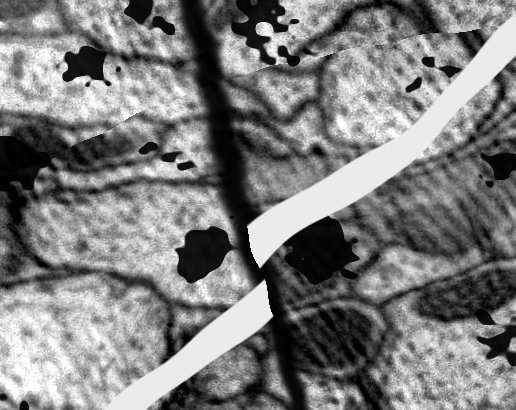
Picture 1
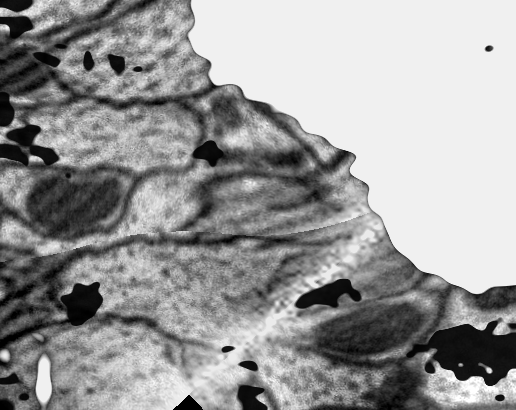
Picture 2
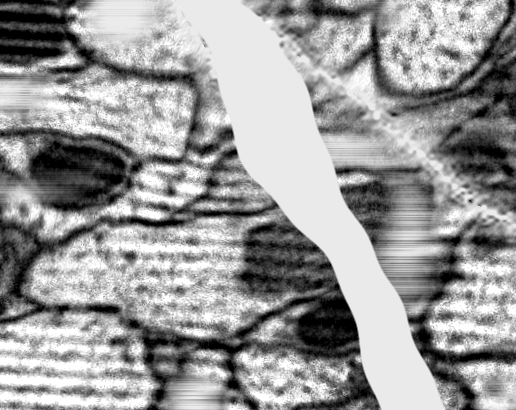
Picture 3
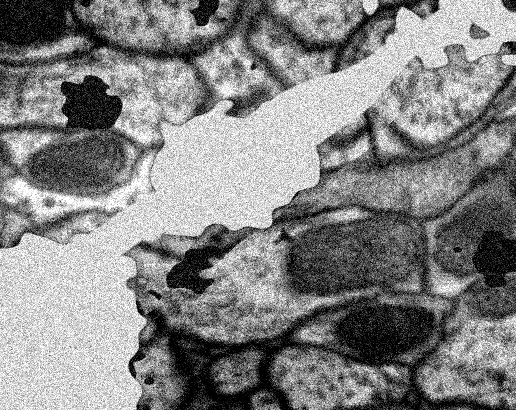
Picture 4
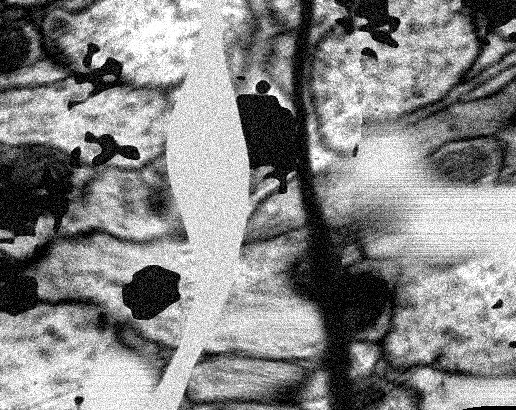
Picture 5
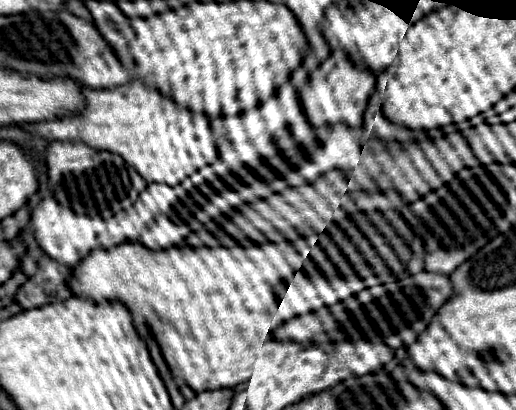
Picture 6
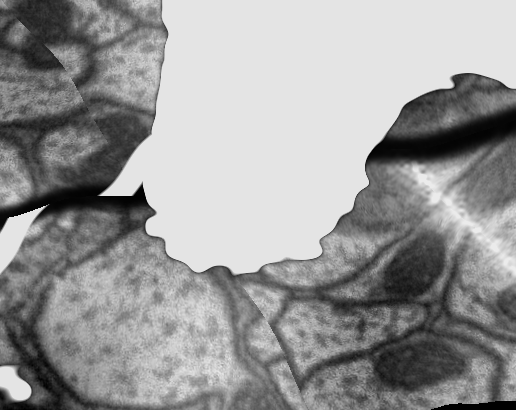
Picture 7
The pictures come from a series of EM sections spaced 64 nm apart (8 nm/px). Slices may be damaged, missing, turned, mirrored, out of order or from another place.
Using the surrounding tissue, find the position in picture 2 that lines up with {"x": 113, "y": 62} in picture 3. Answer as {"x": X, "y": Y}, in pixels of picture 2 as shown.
{"x": 110, "y": 91}

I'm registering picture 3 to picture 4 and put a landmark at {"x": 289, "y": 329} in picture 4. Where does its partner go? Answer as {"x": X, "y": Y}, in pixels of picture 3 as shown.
{"x": 262, "y": 324}

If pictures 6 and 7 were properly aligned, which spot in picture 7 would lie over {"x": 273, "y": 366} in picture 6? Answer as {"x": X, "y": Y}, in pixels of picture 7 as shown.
{"x": 307, "y": 322}

